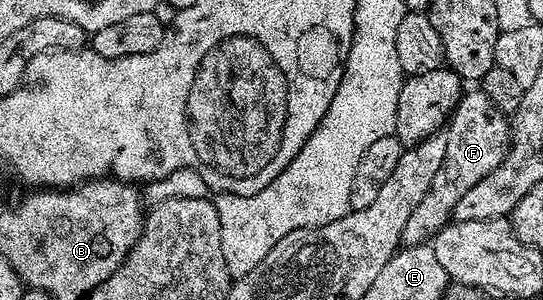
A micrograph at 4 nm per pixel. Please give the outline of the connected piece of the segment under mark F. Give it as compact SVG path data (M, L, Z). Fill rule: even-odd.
M483 89L469 90L472 90L469 94L468 91L461 93L460 103L456 105L452 117L446 123L448 139L442 168L434 172L434 180L430 180L430 188L426 188L426 196L422 196L422 201L414 208L414 212L410 212L410 220L406 220L406 228L402 228L400 241L404 246L423 246L433 239L445 225L453 221L452 213L458 200L462 200L462 196L466 196L466 192L470 192L470 188L474 188L478 180L490 176L490 172L494 172L494 168L498 168L498 164L502 164L502 160L508 155L508 147L512 141L512 127L509 119L490 100L490 96L484 94Z

